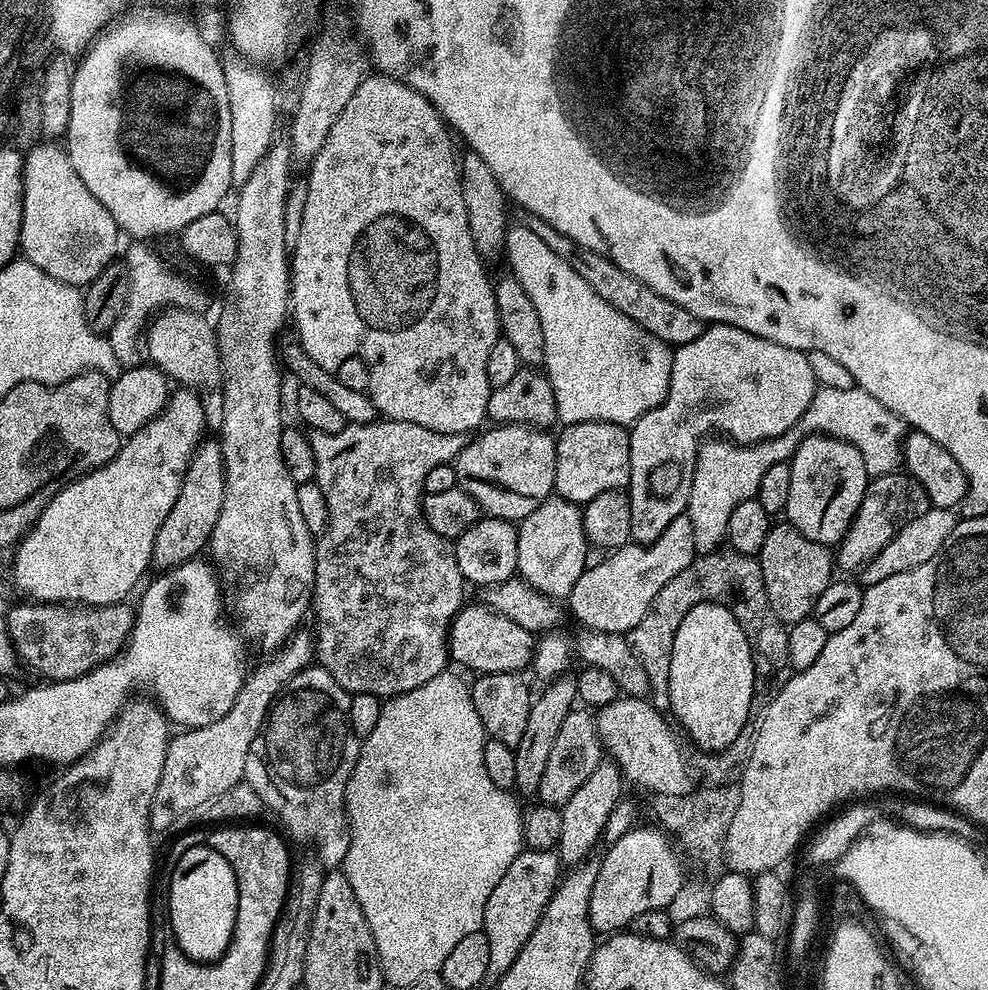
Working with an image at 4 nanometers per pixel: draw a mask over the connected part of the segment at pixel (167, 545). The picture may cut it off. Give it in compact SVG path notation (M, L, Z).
M205 439L197 446L192 457L188 459L188 469L182 482L182 490L178 490L178 498L166 514L166 522L158 530L158 538L154 542L152 564L160 570L176 568L188 560L195 560L200 551L209 547L212 531L218 522L218 514L222 514L222 502L226 494L226 478L224 477L224 455L215 439Z

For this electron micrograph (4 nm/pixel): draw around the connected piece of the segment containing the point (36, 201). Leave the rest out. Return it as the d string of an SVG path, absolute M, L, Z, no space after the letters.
M36 142L27 149L24 162L24 201L19 251L38 270L67 284L86 286L106 265L117 259L116 247L122 233L116 227L110 210L86 190L78 170L70 166L70 158L56 142Z

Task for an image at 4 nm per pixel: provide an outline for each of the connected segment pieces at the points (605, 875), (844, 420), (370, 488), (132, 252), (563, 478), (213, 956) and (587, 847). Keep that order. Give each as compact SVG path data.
M637 826L618 838L618 842L611 844L607 849L608 853L603 853L598 879L590 890L588 913L593 933L619 933L627 929L638 914L667 909L674 898L685 891L681 853L676 853L671 843L673 841L659 827Z
M817 387L812 405L806 414L802 414L799 425L772 440L745 446L727 438L705 439L696 456L696 473L690 486L686 509L693 523L697 553L715 552L725 543L734 506L738 506L738 502L753 499L762 483L762 474L766 474L770 466L791 461L796 447L806 434L827 434L852 444L862 454L862 462L866 462L869 477L875 478L897 471L902 460L906 425L900 417L893 416L889 408L884 408L878 398L866 394L866 390L857 387L850 390Z
M387 418L377 419L371 424L345 423L338 434L322 434L312 432L310 439L316 463L316 479L314 483L322 490L328 507L328 527L315 541L316 546L316 582L312 585L311 611L316 611L316 628L314 627L314 656L319 667L325 668L338 685L345 691L355 694L374 694L381 698L400 696L404 692L422 686L422 682L430 682L434 674L445 671L449 667L448 630L452 620L459 614L466 603L464 588L466 581L462 570L458 570L458 558L453 541L444 536L434 534L424 517L422 497L425 495L424 483L426 474L434 470L434 466L452 464L466 443L465 437L458 433L438 433L414 422L396 421Z
M134 242L126 252L124 263L130 278L130 294L127 296L126 308L108 333L108 341L113 347L123 367L135 365L142 356L142 337L152 315L168 307L201 309L203 294L186 278L176 274L159 256L152 252L149 245Z
M591 420L578 422L559 429L560 436L556 441L556 473L554 474L555 495L562 500L569 500L572 504L581 506L589 504L598 494L606 494L610 490L627 489L630 482L630 438L629 429L622 424L615 424L609 420Z
M204 842L186 849L168 884L168 920L176 935L175 947L197 962L220 959L232 941L237 910L238 882L230 862L226 862L218 850L208 847Z
M611 758L601 759L600 764L594 766L590 778L586 778L586 782L582 782L582 786L578 786L578 790L574 790L573 796L560 808L562 834L558 845L558 855L561 865L575 866L593 855L595 848L592 847L596 843L599 845L604 835L606 818L610 818L611 811L625 792L626 781L620 775L618 765Z

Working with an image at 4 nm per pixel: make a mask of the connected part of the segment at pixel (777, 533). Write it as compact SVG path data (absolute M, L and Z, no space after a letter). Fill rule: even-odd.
M773 523L766 534L766 542L762 542L758 559L766 594L776 619L785 626L809 619L822 590L826 590L826 586L830 586L834 579L833 549L806 538L806 534L792 524Z

